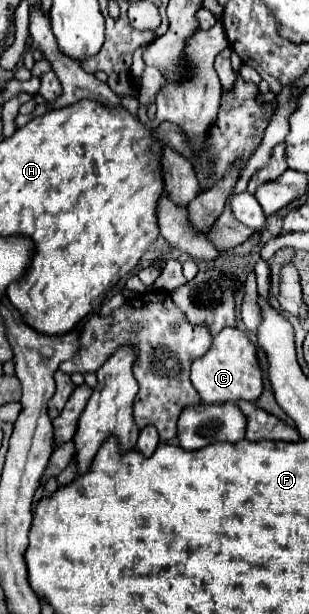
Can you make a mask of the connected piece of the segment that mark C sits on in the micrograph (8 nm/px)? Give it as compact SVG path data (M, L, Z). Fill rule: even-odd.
M223 329L213 339L211 349L191 365L191 381L205 405L257 401L263 391L263 371L257 359L255 345L241 329Z

